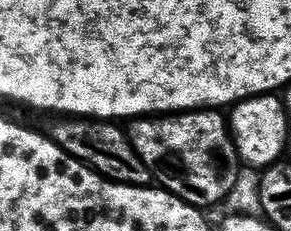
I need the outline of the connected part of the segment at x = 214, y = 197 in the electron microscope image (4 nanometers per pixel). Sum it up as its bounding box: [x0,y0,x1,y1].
[127,110,243,210]

